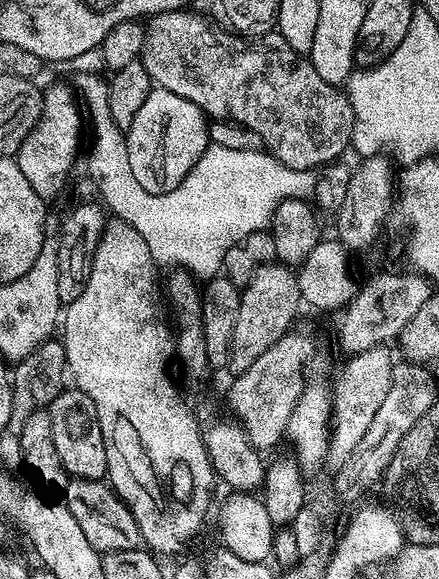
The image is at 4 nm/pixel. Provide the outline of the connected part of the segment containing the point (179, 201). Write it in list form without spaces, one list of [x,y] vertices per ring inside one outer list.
[[[77,72],[71,77],[71,87],[74,89],[75,95],[82,101],[83,111],[92,119],[92,149],[88,152],[88,176],[92,179],[94,187],[100,191],[99,199],[102,201],[103,207],[115,219],[123,220],[125,224],[132,225],[134,230],[138,230],[138,234],[142,234],[142,239],[146,241],[146,246],[150,246],[150,254],[157,265],[173,264],[173,269],[183,270],[185,273],[191,274],[193,277],[211,278],[223,269],[224,259],[226,258],[226,250],[230,250],[230,246],[234,246],[234,242],[242,242],[242,238],[246,238],[246,234],[254,234],[255,232],[265,231],[272,223],[272,215],[274,210],[284,200],[300,199],[296,192],[300,192],[300,176],[296,176],[296,169],[291,169],[282,162],[278,162],[273,156],[268,155],[263,150],[230,150],[229,147],[218,146],[209,143],[208,149],[202,154],[202,158],[198,158],[196,165],[188,171],[186,178],[177,188],[170,190],[166,194],[150,194],[146,190],[142,190],[142,186],[138,186],[138,182],[134,178],[134,170],[130,170],[130,162],[128,161],[128,145],[126,143],[125,133],[118,130],[118,126],[114,126],[114,118],[110,118],[110,98],[108,97],[108,80],[99,72]]]

